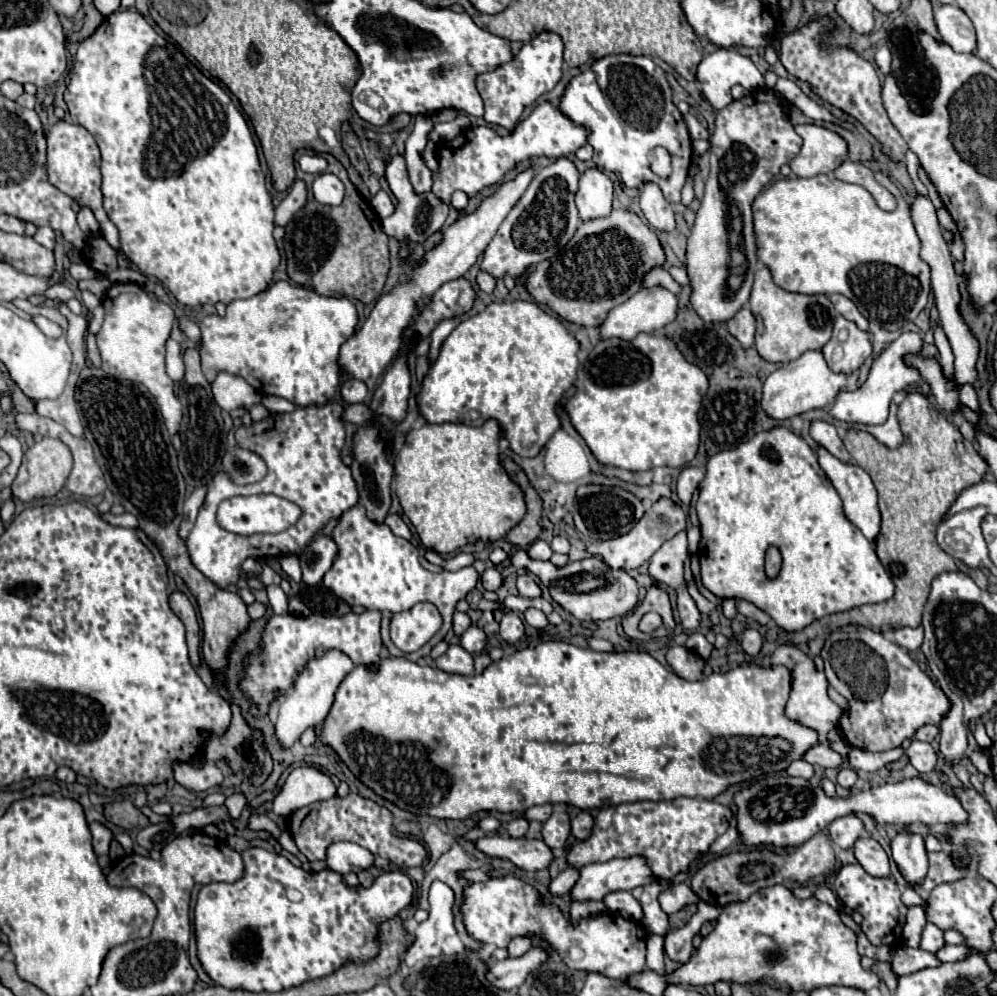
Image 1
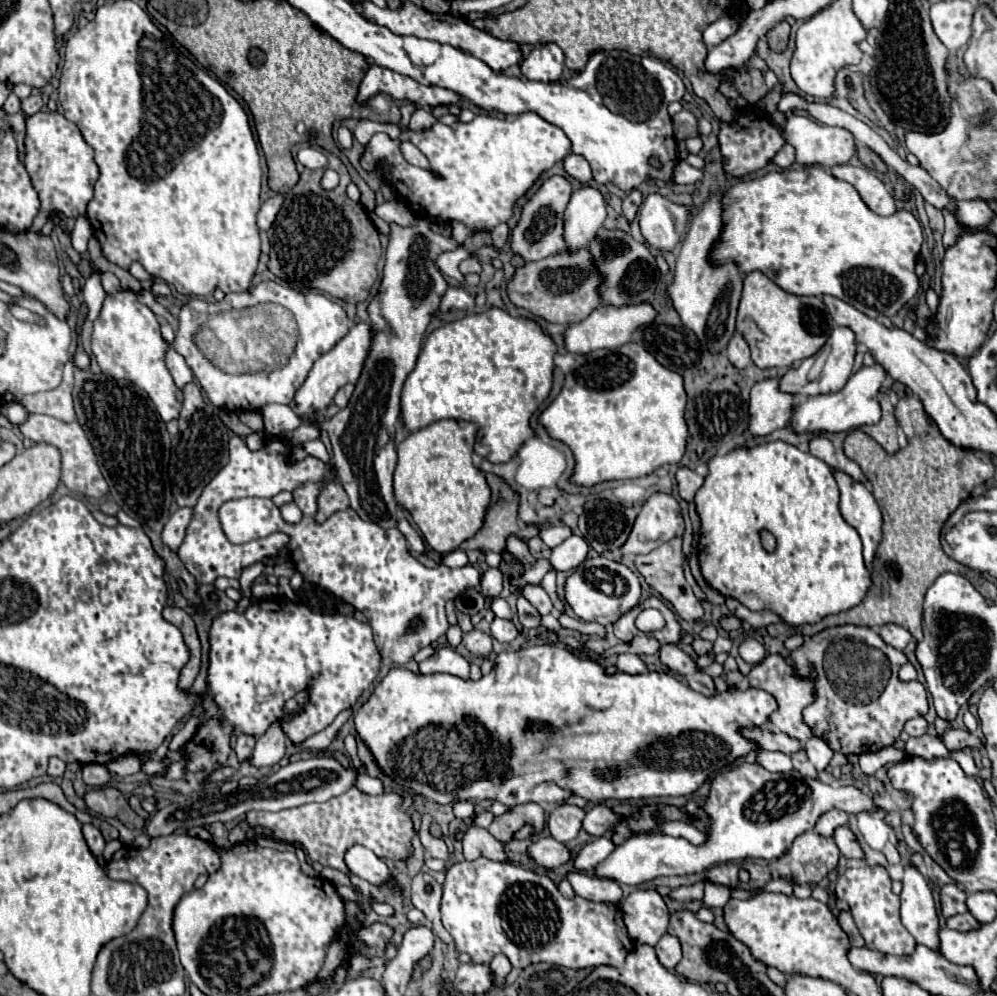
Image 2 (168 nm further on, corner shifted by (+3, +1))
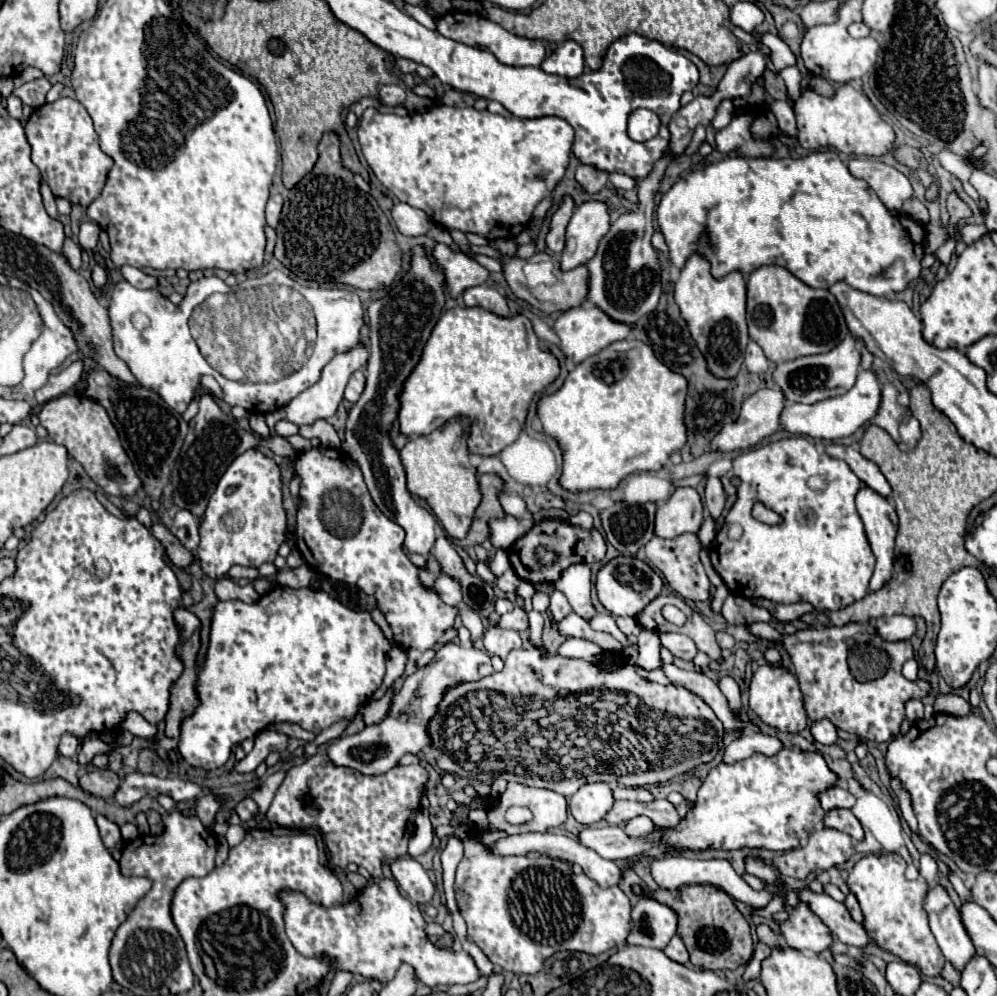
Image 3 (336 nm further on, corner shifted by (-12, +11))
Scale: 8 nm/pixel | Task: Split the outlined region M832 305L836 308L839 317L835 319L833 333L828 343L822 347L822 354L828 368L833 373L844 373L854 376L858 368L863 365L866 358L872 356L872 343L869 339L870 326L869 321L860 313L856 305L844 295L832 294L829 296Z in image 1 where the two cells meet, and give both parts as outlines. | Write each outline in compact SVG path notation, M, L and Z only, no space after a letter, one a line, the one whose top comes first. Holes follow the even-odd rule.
M832 294L829 296L829 299L836 308L839 316L848 319L848 321L852 321L860 330L870 332L868 319L860 313L860 310L856 308L856 305L850 299L839 294Z
M836 318L831 338L821 350L828 368L833 373L854 376L865 359L872 356L870 337L870 332L860 330L852 321Z

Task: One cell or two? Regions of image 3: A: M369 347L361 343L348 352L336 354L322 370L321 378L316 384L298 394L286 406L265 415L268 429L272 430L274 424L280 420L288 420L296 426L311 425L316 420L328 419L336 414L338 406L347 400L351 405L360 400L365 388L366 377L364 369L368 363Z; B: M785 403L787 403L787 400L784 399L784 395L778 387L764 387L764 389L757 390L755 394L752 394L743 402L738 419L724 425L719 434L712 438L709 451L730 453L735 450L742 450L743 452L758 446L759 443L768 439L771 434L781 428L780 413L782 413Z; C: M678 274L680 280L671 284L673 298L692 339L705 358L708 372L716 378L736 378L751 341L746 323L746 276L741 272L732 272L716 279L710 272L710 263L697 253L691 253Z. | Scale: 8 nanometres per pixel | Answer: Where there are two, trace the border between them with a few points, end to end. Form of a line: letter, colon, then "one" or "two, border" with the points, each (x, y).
A: two, border (363, 370), (358, 369), (349, 378), (343, 391), (343, 400)
B: one
C: one

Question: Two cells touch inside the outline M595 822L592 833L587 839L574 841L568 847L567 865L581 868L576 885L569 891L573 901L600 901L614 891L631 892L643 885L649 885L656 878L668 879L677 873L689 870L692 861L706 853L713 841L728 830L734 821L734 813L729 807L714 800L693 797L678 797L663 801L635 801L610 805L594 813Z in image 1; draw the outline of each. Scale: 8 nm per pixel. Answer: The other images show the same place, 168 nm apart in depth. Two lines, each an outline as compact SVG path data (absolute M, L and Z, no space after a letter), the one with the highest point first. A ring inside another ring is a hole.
M678 797L663 801L635 801L610 805L594 813L595 822L587 839L568 847L567 865L584 868L589 863L642 855L658 879L668 879L689 870L692 861L706 853L713 841L734 821L729 807L714 800Z
M642 855L589 863L581 868L576 885L569 891L573 901L600 901L614 891L631 892L656 879L647 858Z

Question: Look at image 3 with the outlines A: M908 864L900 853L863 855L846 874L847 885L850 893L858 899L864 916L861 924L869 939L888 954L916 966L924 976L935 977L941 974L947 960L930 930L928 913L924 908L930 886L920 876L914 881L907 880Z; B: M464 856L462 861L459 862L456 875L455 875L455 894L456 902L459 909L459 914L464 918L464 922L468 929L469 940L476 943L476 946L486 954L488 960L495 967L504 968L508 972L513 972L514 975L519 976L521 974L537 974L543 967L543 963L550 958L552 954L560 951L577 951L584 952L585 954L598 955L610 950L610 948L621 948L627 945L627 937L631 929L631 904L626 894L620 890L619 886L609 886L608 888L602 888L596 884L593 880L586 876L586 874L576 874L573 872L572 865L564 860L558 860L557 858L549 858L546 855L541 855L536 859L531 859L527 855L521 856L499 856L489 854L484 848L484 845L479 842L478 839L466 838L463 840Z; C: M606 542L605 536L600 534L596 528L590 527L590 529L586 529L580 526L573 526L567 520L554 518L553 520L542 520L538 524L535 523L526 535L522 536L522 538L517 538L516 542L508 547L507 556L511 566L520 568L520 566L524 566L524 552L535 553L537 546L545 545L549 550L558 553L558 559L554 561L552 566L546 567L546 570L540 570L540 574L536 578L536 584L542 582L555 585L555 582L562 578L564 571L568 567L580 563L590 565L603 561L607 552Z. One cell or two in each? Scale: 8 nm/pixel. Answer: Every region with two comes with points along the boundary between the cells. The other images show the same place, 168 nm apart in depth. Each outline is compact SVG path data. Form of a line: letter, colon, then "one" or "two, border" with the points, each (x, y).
A: one
B: one
C: one

